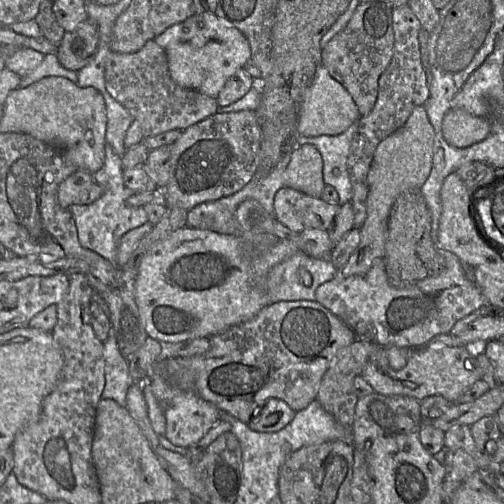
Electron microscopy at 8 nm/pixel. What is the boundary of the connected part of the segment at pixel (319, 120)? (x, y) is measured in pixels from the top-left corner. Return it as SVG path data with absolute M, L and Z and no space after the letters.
M323 64L320 65L299 106L297 135L308 137L339 135L355 123L359 117L360 113L352 96L330 76Z

